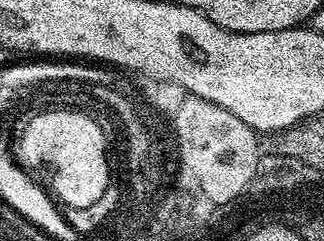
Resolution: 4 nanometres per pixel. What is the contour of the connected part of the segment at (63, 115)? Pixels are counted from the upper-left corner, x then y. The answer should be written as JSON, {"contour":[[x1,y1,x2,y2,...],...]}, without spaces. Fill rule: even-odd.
{"contour":[[61,106,57,112,40,112,21,127,23,137,16,140,19,167,36,177,64,208,81,208,98,202,107,189,104,164,108,161,99,122,87,111]]}

